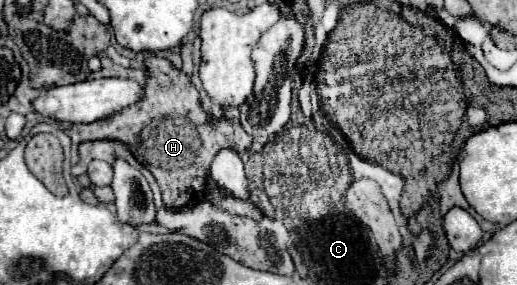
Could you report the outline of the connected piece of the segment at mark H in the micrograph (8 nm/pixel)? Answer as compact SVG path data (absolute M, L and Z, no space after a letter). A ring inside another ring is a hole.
M150 56L148 58L148 82L146 82L146 92L144 98L126 108L126 112L118 112L118 116L110 116L106 120L98 120L94 124L72 124L72 128L68 128L68 136L72 138L72 160L78 160L78 144L82 142L90 142L90 140L118 140L122 144L126 144L130 148L130 152L134 154L134 158L140 164L146 164L146 168L152 172L152 176L156 178L160 190L162 190L162 200L164 206L168 210L182 210L188 206L198 204L204 194L206 194L206 178L210 174L210 164L216 158L216 154L222 148L232 148L238 154L250 150L252 146L252 136L244 132L244 128L240 126L238 120L228 120L224 122L210 116L202 104L200 104L200 94L196 90L196 86L190 82L190 78L182 72L172 68L172 64L164 58L156 58Z

